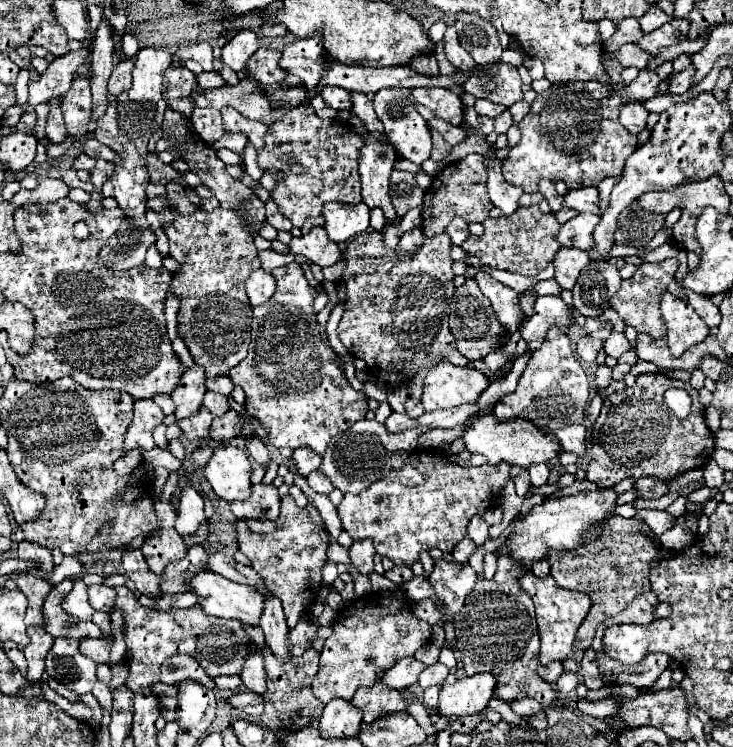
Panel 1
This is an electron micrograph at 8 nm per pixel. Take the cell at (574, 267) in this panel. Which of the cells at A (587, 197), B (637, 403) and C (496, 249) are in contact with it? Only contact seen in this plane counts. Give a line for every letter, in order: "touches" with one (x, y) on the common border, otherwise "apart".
A: apart
B: apart
C: touches (556, 252)

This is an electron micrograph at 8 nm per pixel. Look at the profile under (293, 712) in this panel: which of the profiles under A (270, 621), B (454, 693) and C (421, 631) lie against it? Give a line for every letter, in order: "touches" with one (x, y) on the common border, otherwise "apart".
A: touches (275, 657)
B: apart
C: touches (313, 679)

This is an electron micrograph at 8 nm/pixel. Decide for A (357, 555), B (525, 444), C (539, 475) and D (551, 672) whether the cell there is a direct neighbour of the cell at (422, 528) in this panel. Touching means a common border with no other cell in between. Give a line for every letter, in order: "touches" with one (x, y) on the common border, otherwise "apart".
A: touches (370, 541)
B: touches (499, 463)
C: apart
D: apart

